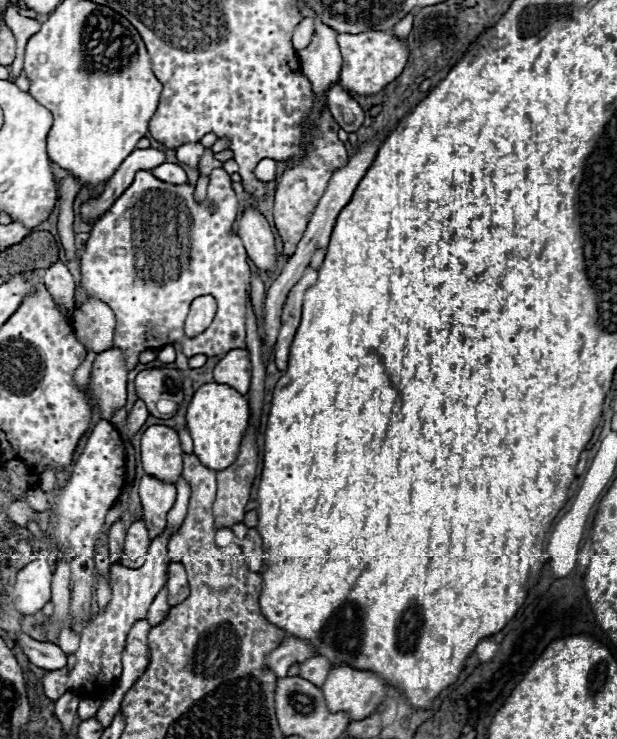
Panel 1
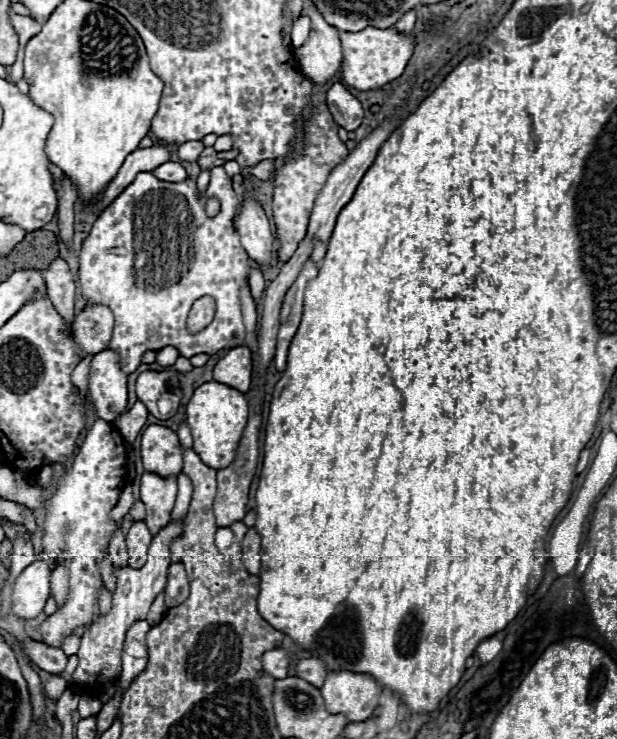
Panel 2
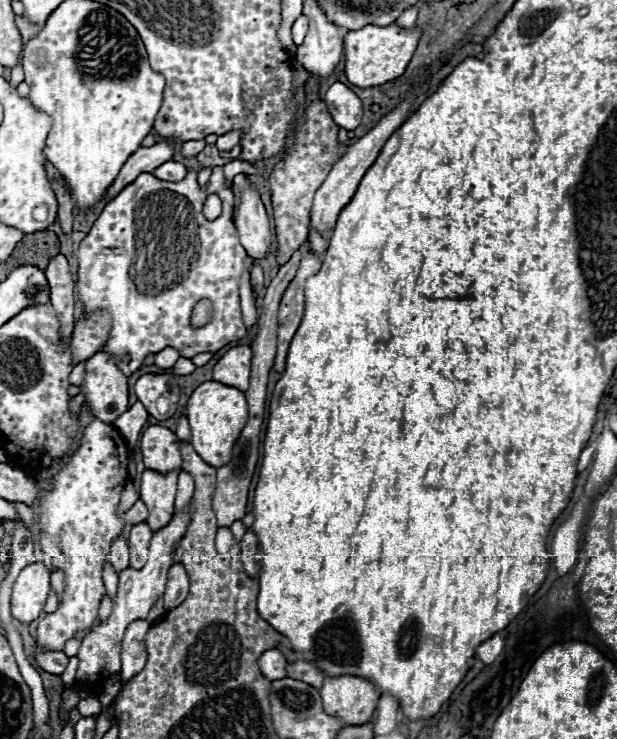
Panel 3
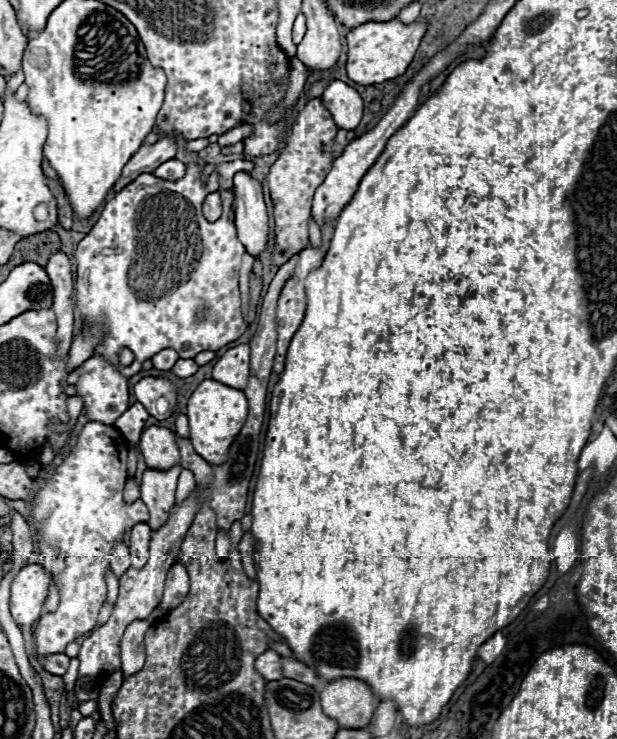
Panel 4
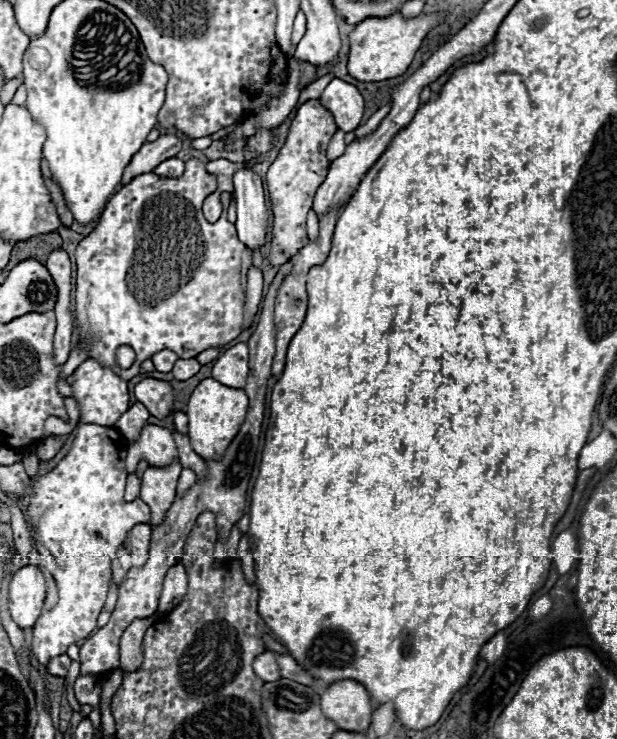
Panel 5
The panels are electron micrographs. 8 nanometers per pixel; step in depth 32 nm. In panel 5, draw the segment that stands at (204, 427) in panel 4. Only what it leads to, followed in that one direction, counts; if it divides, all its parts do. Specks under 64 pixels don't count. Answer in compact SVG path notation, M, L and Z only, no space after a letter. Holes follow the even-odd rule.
M212 378L202 380L196 390L192 392L188 400L188 436L192 442L192 448L202 458L216 458L222 456L228 448L230 440L238 434L238 428L242 426L248 410L248 396L242 388L230 388L224 386Z

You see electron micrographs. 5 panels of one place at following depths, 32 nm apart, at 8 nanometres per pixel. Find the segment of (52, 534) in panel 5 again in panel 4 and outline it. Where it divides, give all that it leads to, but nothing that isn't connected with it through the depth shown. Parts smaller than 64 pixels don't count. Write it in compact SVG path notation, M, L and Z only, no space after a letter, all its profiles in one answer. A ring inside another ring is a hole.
M88 422L54 474L40 480L30 502L34 526L36 518L42 518L36 530L38 544L44 542L52 556L64 564L62 570L50 570L60 578L60 604L54 612L42 614L34 628L34 650L40 658L62 654L66 644L94 630L98 612L106 600L108 558L124 540L128 528L150 518L144 502L124 504L122 500L128 478L126 454L126 440L114 426Z

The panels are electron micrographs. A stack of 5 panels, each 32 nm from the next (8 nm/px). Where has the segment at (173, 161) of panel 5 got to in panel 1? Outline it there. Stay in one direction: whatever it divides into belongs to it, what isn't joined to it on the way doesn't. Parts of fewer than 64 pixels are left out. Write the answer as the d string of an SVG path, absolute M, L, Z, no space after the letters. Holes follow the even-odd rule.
M164 162L160 166L156 166L152 170L152 174L162 180L162 182L170 182L170 184L184 184L188 178L186 178L186 172L182 170L180 164L172 164L172 162Z

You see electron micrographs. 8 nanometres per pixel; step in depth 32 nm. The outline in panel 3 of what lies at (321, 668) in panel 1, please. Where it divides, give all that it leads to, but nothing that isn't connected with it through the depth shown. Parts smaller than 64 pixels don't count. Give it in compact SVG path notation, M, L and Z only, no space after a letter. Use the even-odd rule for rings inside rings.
M304 660L288 662L286 664L286 676L294 678L294 680L302 680L314 688L322 688L322 684L324 684L324 676L322 676L322 672L318 672L318 666L304 662Z

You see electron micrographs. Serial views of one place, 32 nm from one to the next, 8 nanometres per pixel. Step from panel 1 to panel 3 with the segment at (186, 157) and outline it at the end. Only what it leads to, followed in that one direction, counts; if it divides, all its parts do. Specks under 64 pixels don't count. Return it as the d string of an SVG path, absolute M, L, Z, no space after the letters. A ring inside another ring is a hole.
M188 140L182 146L182 154L184 156L196 156L198 152L204 150L204 146L206 146L206 140Z

